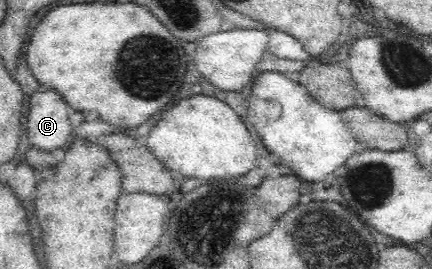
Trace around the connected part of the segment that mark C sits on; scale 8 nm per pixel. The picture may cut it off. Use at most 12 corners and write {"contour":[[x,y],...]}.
{"contour":[[30,96],[26,134],[33,147],[64,150],[73,140],[65,99]]}

